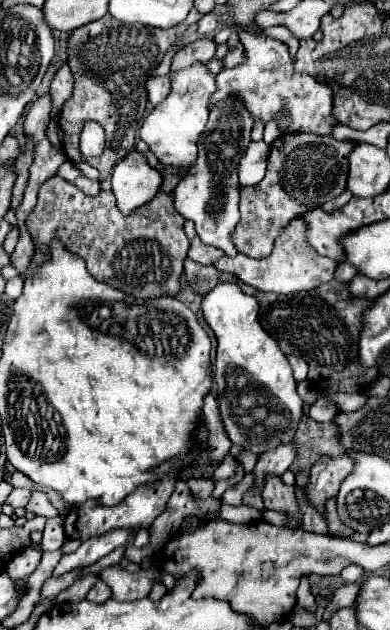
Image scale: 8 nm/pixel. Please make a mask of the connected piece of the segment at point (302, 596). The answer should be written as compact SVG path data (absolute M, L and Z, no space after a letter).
M307 576L300 578L300 584L296 592L296 604L308 610L311 613L315 613L317 604L315 596L310 590L310 583Z

